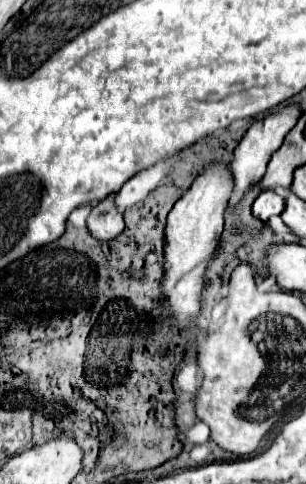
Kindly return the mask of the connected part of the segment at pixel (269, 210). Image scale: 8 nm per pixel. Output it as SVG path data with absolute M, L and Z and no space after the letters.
M261 191L253 203L253 215L261 221L267 221L271 215L281 215L285 209L285 201L275 191Z

